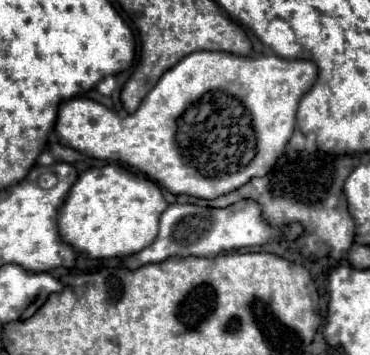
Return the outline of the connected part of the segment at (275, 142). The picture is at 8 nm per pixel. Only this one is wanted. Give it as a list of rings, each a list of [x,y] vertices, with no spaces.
[[[195,51],[189,53],[187,57],[183,57],[177,65],[173,65],[171,69],[167,69],[161,79],[157,81],[157,85],[145,95],[145,99],[141,101],[139,109],[131,115],[119,117],[115,111],[107,109],[105,105],[89,99],[89,97],[75,97],[75,99],[67,99],[67,103],[59,105],[59,115],[57,115],[57,123],[55,123],[55,133],[59,137],[59,143],[71,149],[81,151],[83,155],[95,157],[95,159],[109,159],[109,161],[117,161],[129,167],[139,169],[141,173],[145,173],[149,179],[153,179],[155,183],[159,183],[161,187],[169,189],[173,195],[179,193],[189,193],[193,197],[199,199],[215,199],[219,195],[231,193],[235,189],[239,189],[241,185],[245,185],[249,179],[253,177],[263,177],[267,175],[267,171],[271,171],[271,167],[275,165],[275,161],[283,155],[285,145],[289,143],[293,129],[295,129],[295,115],[297,115],[297,105],[299,99],[313,87],[317,79],[317,67],[311,61],[305,59],[283,59],[277,55],[261,55],[261,57],[241,57],[241,55],[233,55],[233,53],[225,53],[225,51]]]

